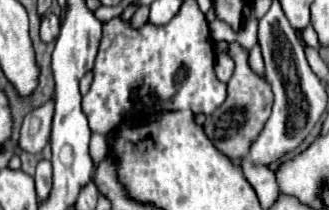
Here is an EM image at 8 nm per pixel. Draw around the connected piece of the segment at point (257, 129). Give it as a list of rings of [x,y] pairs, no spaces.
[[[237,42],[231,44],[229,56],[235,60],[235,72],[229,80],[229,96],[227,100],[205,120],[203,132],[205,136],[213,142],[213,146],[223,152],[233,164],[239,164],[243,156],[249,154],[251,144],[257,140],[261,134],[269,114],[271,114],[271,104],[273,104],[273,92],[265,78],[259,78],[253,74],[253,70],[247,64],[247,50],[243,50]]]

